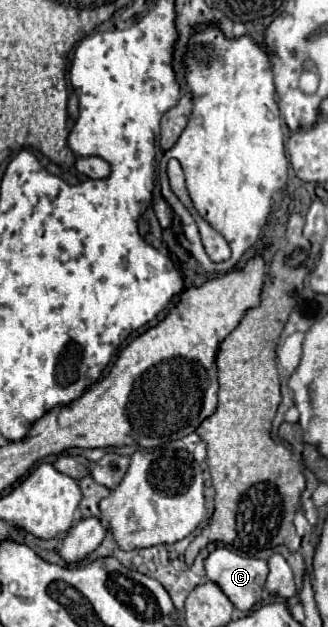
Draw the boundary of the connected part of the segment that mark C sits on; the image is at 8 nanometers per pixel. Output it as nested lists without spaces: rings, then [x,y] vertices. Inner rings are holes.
[[[222,546],[214,549],[206,561],[204,561],[204,571],[206,571],[206,579],[216,583],[222,593],[232,601],[232,605],[240,611],[250,611],[262,595],[262,587],[264,587],[264,579],[268,575],[268,565],[262,559],[256,559],[253,556],[246,555],[242,557],[236,550]]]

